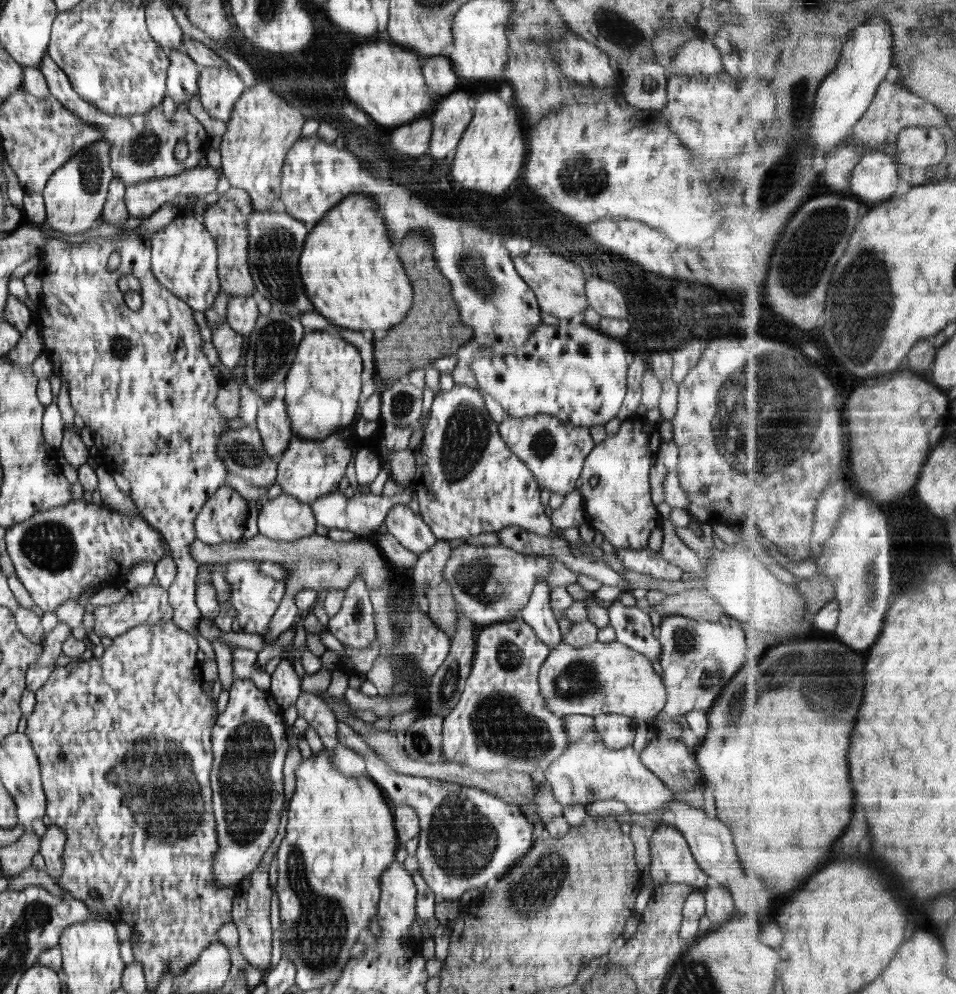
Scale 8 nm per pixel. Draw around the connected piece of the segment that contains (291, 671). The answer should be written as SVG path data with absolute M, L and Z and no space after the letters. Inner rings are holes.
M282 659L271 674L270 691L283 710L295 704L301 695L299 674L287 659Z

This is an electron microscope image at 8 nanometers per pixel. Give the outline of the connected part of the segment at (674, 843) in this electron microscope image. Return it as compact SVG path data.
M667 819L666 824L661 824L656 828L656 832L651 834L650 839L650 884L643 888L636 897L634 913L641 914L646 908L647 901L656 892L656 890L666 883L688 884L696 891L706 893L706 889L712 884L707 874L699 867L699 864L693 858L687 841L682 834Z

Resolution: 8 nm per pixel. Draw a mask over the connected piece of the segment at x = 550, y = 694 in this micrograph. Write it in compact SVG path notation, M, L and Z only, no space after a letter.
M597 641L584 648L560 643L549 652L540 667L538 682L548 710L561 717L567 714L594 717L622 714L632 718L652 718L667 701L666 687L657 665L617 641L608 644Z

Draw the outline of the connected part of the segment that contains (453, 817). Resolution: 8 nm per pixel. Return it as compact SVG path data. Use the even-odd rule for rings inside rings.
M339 722L339 742L346 748L354 749L365 760L367 776L377 783L393 807L410 805L419 819L420 844L416 857L419 873L437 899L461 901L462 895L472 889L484 889L510 871L533 846L532 824L520 812L520 806L505 801L502 797L475 786L464 786L455 782L440 781L426 777L401 775L387 765L370 748L353 728Z

